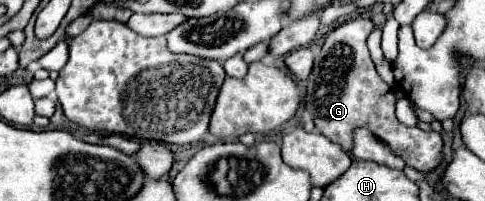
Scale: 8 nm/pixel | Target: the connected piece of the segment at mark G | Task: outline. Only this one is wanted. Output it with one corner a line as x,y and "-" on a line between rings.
355,18
329,32
325,44
315,56
311,76
307,78
305,106
309,106
317,130
331,142
339,144
345,152
351,152
353,130
363,126
389,144
391,152
401,156
407,166
419,172
431,172
441,162
441,136
433,130
427,132
417,126
407,128
395,118
395,94
391,86
379,78
367,48
367,38
373,28
371,20

